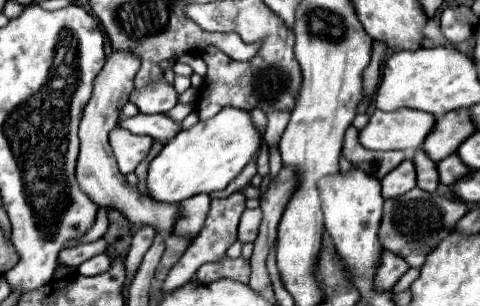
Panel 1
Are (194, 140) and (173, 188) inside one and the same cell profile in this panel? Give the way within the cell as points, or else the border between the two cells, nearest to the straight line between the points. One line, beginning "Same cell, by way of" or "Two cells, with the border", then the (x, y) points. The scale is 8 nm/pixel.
Same cell, by way of (192, 163)

